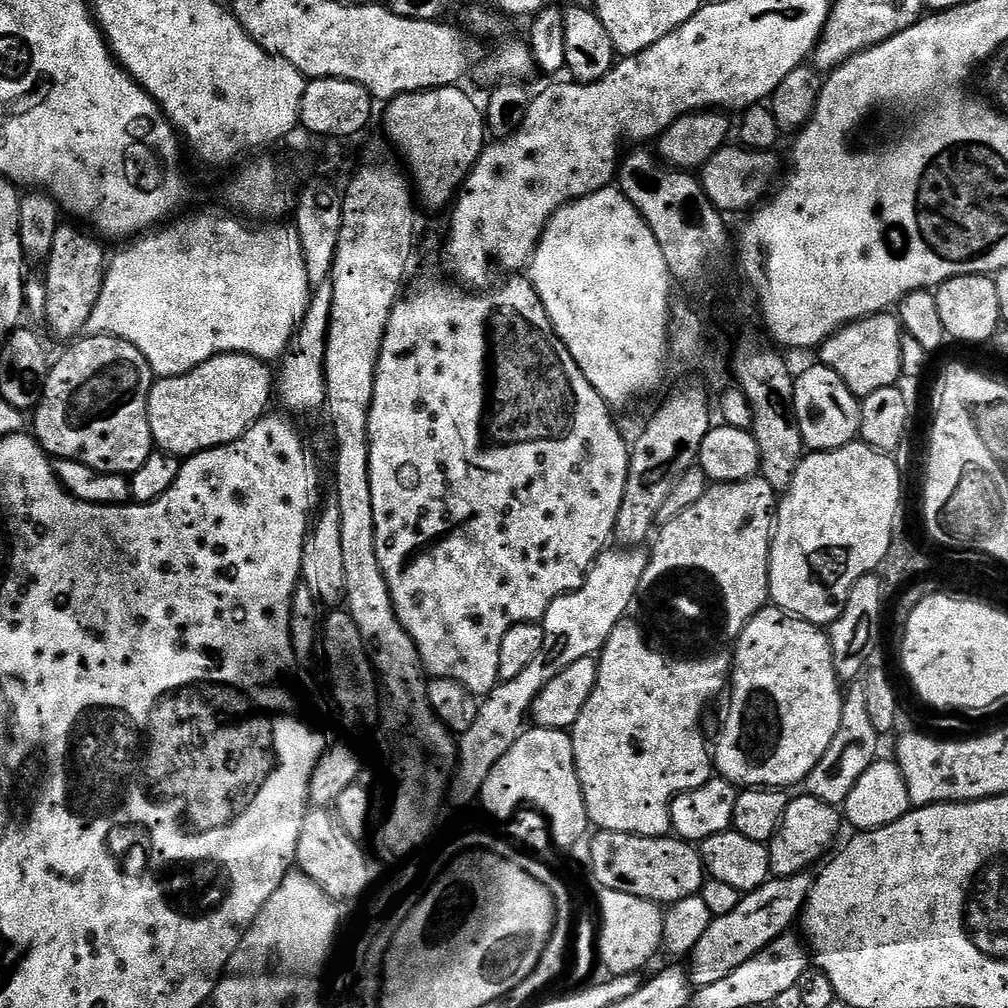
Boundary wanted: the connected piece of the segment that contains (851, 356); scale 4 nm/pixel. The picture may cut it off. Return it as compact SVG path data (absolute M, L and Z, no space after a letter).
M881 314L879 316L868 316L865 320L856 320L853 324L845 324L838 329L834 335L821 344L818 349L819 363L825 364L858 398L863 398L874 394L874 390L883 388L894 388L902 380L902 329L900 327L900 317L896 314Z

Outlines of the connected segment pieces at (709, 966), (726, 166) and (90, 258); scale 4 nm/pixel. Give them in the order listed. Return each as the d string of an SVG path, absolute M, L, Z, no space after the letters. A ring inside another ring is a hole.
M808 872L797 876L770 878L762 886L758 886L758 890L743 893L734 910L715 917L712 925L704 929L702 935L698 937L690 953L690 959L692 959L690 975L693 985L702 988L718 982L721 978L730 978L730 973L738 970L738 966L742 966L742 962L750 962L750 958L754 958L759 952L766 950L766 946L770 946L770 942L774 942L789 931L793 927L792 923L795 920L797 923L801 919L804 904L808 901L808 895L812 889L812 881L813 877Z
M732 147L719 148L698 172L698 179L706 198L710 198L712 205L722 214L744 211L747 213L755 209L777 187L782 176L780 160L775 156L775 151L757 152L754 148Z
M62 222L54 234L54 246L46 261L48 267L46 312L52 315L52 324L60 336L79 337L86 322L90 322L94 306L98 306L98 294L102 294L104 273L110 256L109 253L104 253L104 248L100 245L101 237L96 236L91 236L86 229L68 222Z

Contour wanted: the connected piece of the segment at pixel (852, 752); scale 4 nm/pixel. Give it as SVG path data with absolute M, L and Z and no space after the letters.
M856 682L852 689L844 692L844 705L842 706L842 722L838 726L838 734L834 734L834 742L830 744L830 750L822 754L822 762L810 770L807 780L802 788L805 793L818 798L827 804L843 806L846 798L850 798L850 790L854 790L858 778L870 770L870 766L881 755L880 740L882 733L874 730L870 723L870 709L866 706L866 694L863 683Z

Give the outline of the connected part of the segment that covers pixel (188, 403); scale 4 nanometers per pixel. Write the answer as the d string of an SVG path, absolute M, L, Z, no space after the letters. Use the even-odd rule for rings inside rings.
M225 352L222 356L210 358L197 368L188 369L180 376L157 379L152 385L150 411L159 435L161 432L168 443L165 445L177 454L195 454L242 438L248 427L269 411L268 403L272 400L272 392L274 396L274 372L268 368L271 367L258 356L246 352Z

